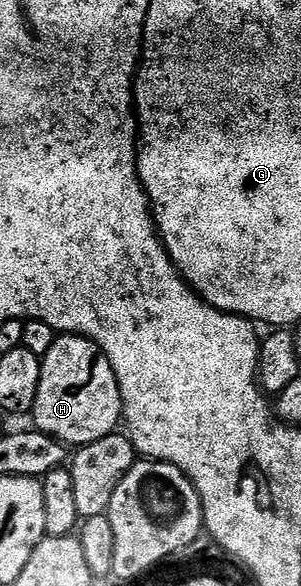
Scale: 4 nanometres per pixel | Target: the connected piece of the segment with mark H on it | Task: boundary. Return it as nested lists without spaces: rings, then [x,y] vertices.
[[[62,333],[53,342],[51,352],[45,354],[41,364],[41,383],[38,384],[37,399],[34,400],[31,411],[32,418],[32,425],[42,434],[50,434],[52,438],[56,438],[69,448],[80,448],[95,440],[103,440],[103,436],[118,429],[123,418],[121,389],[111,368],[111,360],[107,360],[107,356],[90,338],[83,338],[79,334]]]

